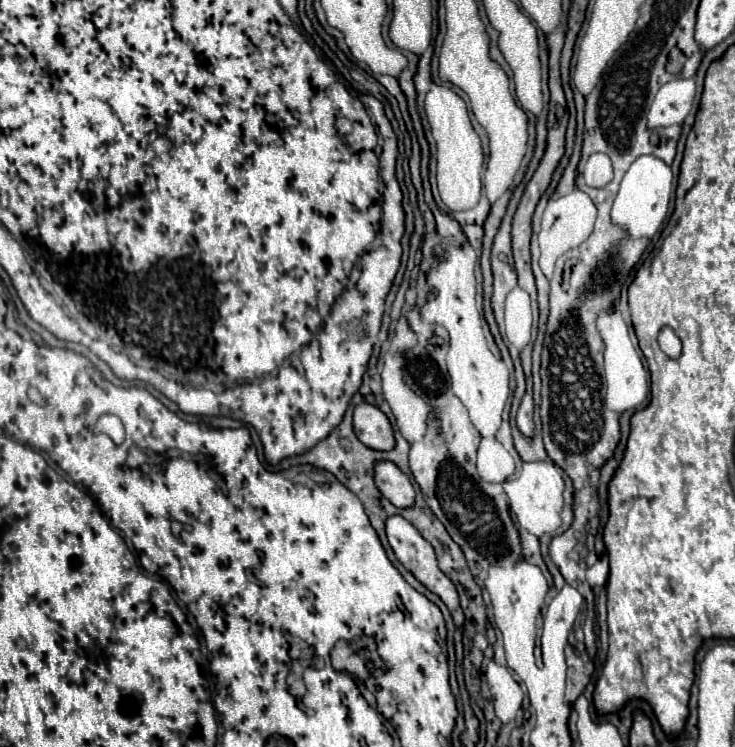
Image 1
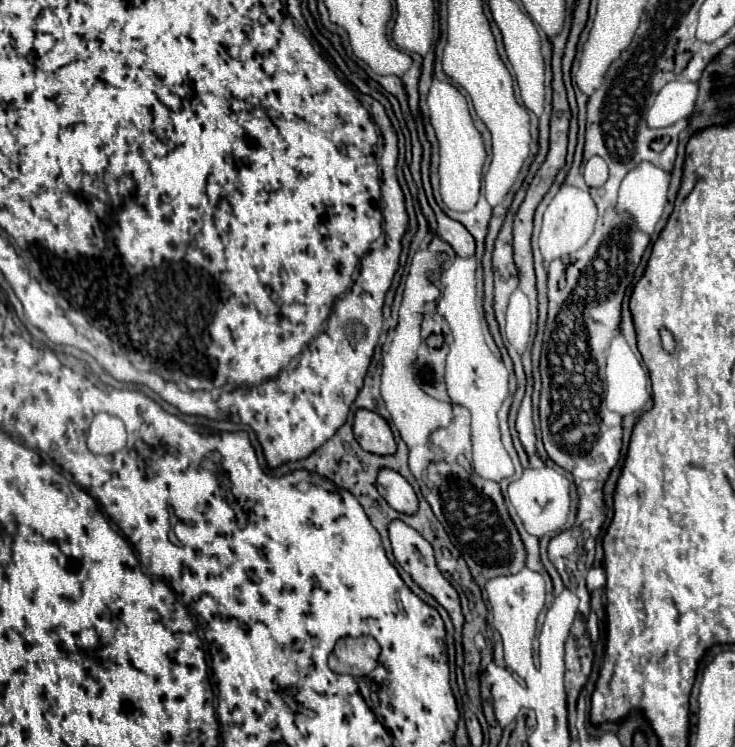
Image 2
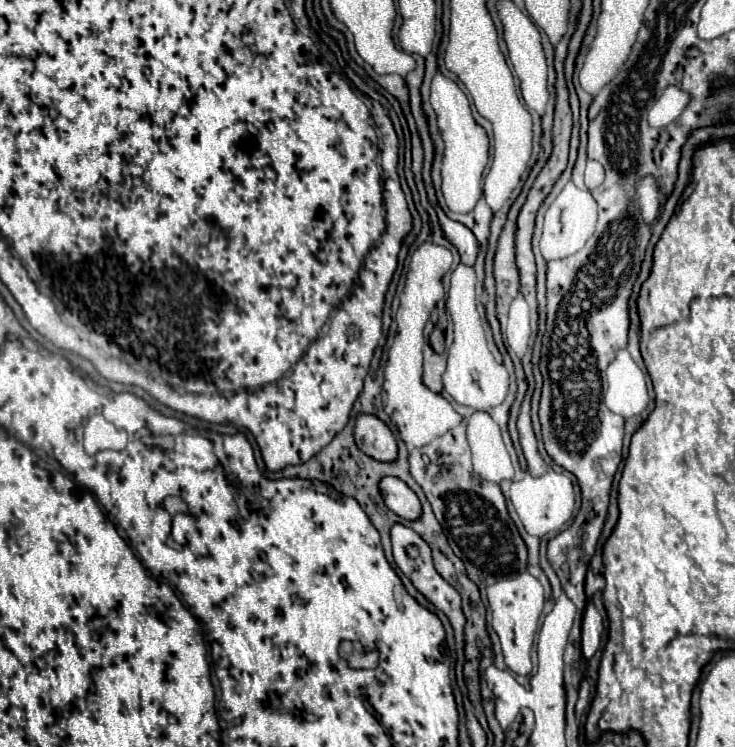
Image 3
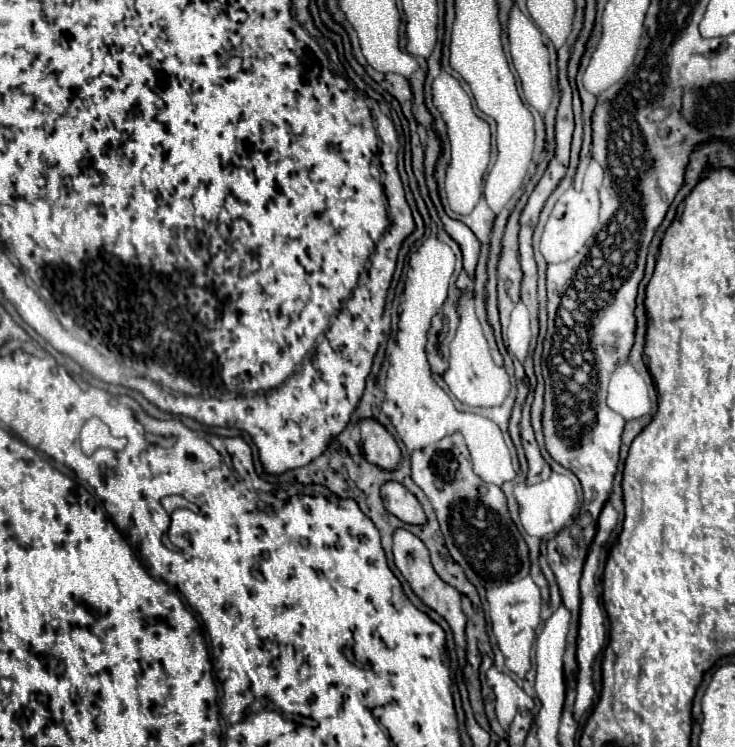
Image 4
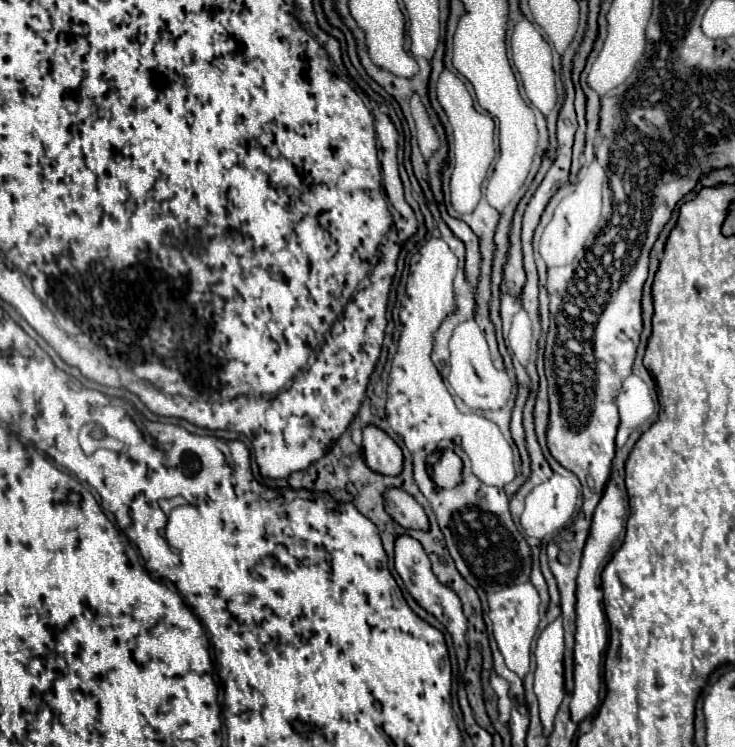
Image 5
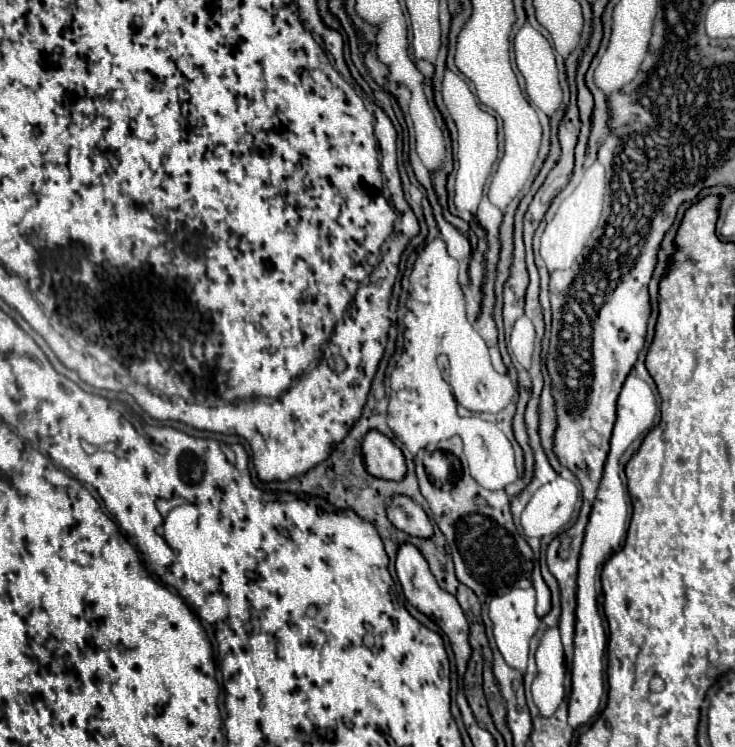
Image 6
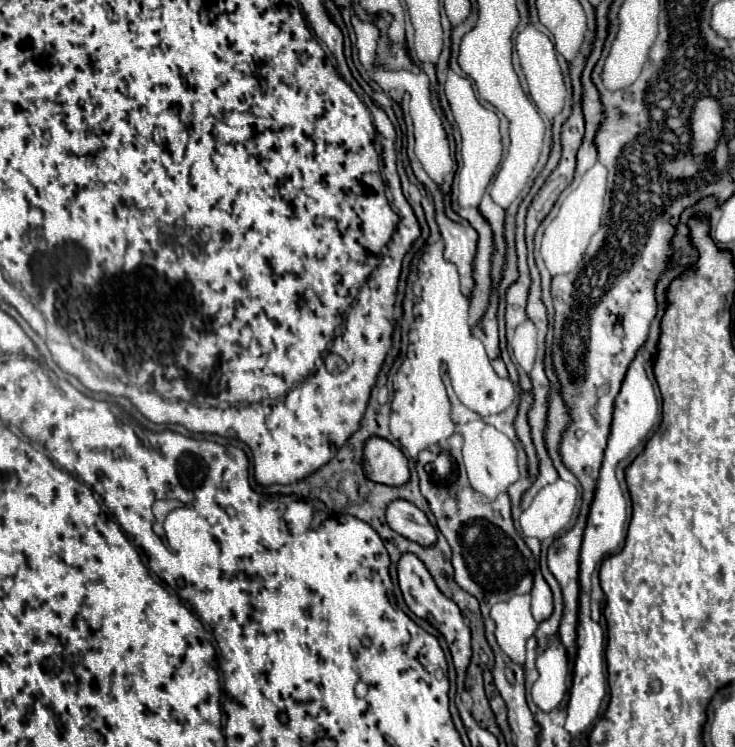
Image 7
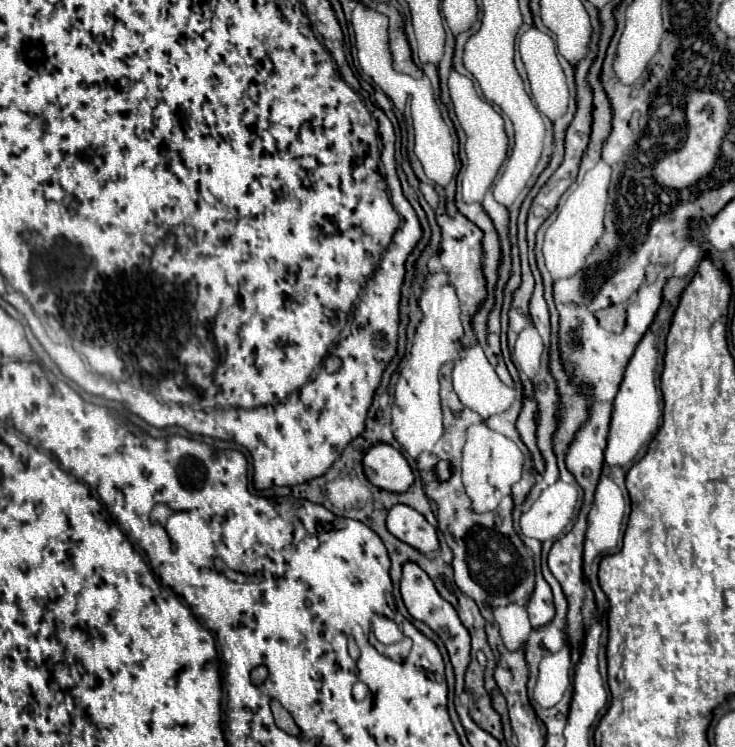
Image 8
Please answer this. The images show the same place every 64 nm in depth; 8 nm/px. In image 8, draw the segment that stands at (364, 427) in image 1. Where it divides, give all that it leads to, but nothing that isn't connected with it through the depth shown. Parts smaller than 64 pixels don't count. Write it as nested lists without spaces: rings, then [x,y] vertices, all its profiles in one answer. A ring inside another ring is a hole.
[[[390,444],[372,446],[364,456],[364,468],[366,478],[380,490],[402,494],[414,482],[406,458]]]

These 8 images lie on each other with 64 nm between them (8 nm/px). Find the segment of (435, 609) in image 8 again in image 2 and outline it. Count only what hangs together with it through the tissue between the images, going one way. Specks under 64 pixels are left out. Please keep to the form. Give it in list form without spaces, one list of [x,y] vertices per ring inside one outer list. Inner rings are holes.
[[[394,520],[388,528],[390,532],[390,542],[392,542],[392,550],[394,550],[394,558],[396,562],[412,576],[412,580],[424,590],[428,592],[440,606],[446,608],[446,612],[450,614],[452,618],[452,624],[454,624],[454,640],[458,644],[458,650],[460,650],[460,642],[462,642],[462,624],[464,624],[464,616],[462,616],[462,610],[460,610],[460,598],[458,598],[458,592],[452,588],[452,584],[448,584],[448,580],[440,574],[440,570],[436,568],[436,562],[434,562],[434,552],[432,552],[432,546],[410,526],[406,526],[402,520]]]

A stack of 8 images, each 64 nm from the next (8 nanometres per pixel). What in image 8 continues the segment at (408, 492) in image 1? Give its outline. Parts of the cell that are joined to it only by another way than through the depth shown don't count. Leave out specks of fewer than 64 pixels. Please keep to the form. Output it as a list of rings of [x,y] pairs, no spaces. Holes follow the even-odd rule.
[[[396,504],[388,512],[388,532],[394,534],[404,544],[410,544],[422,554],[436,552],[440,548],[436,528],[426,522],[420,512],[404,504]]]

